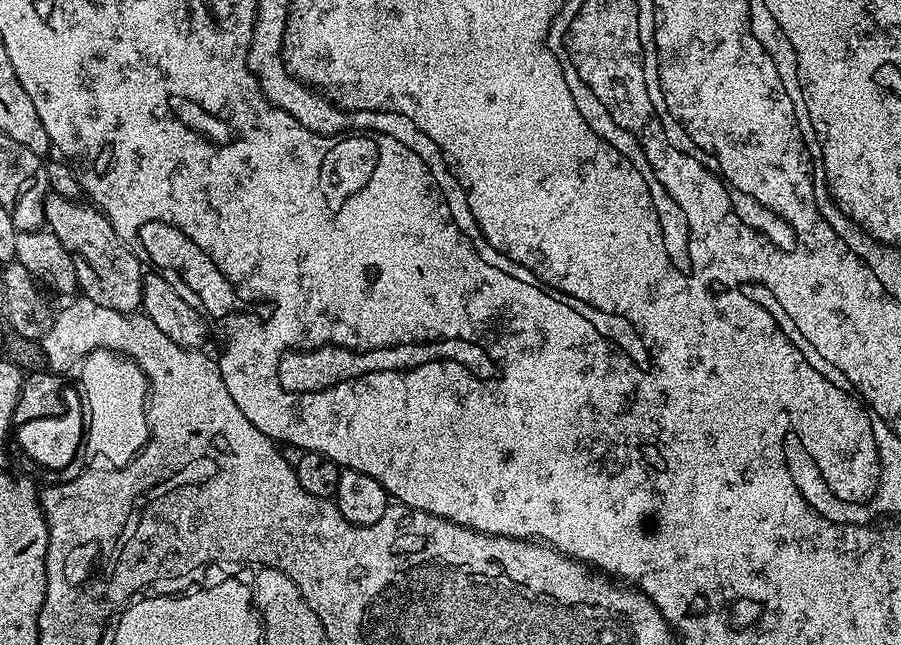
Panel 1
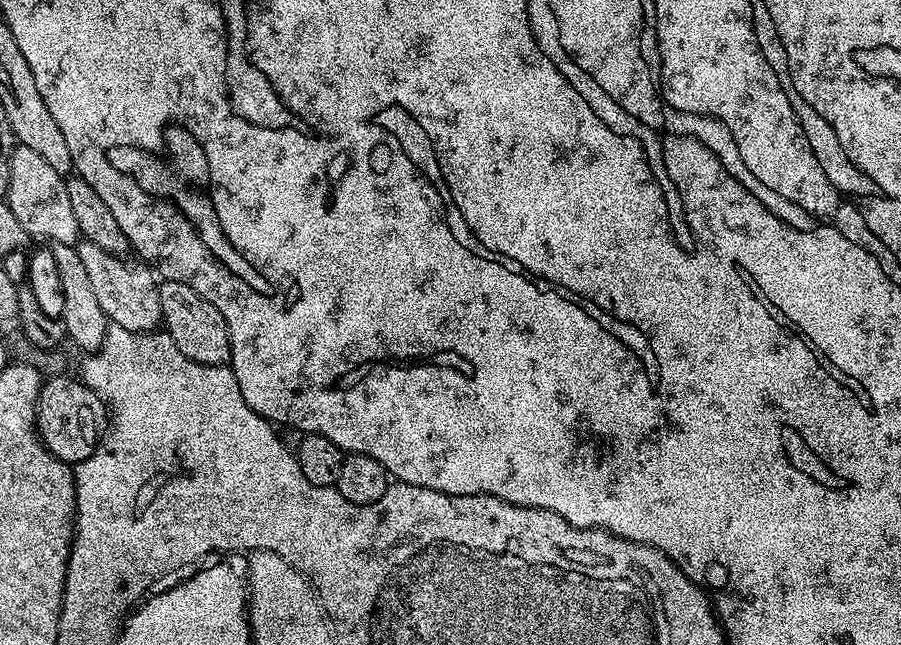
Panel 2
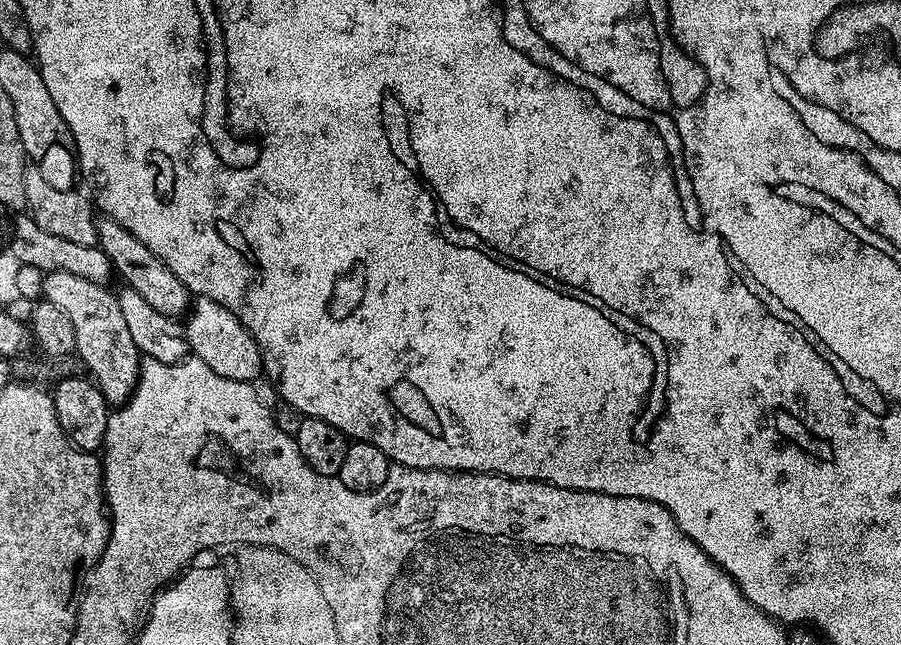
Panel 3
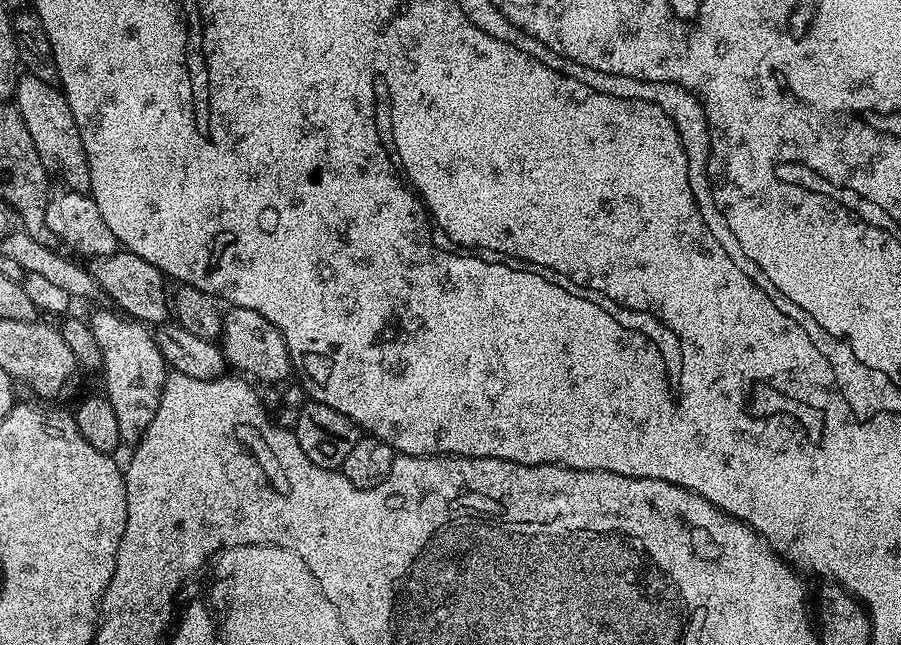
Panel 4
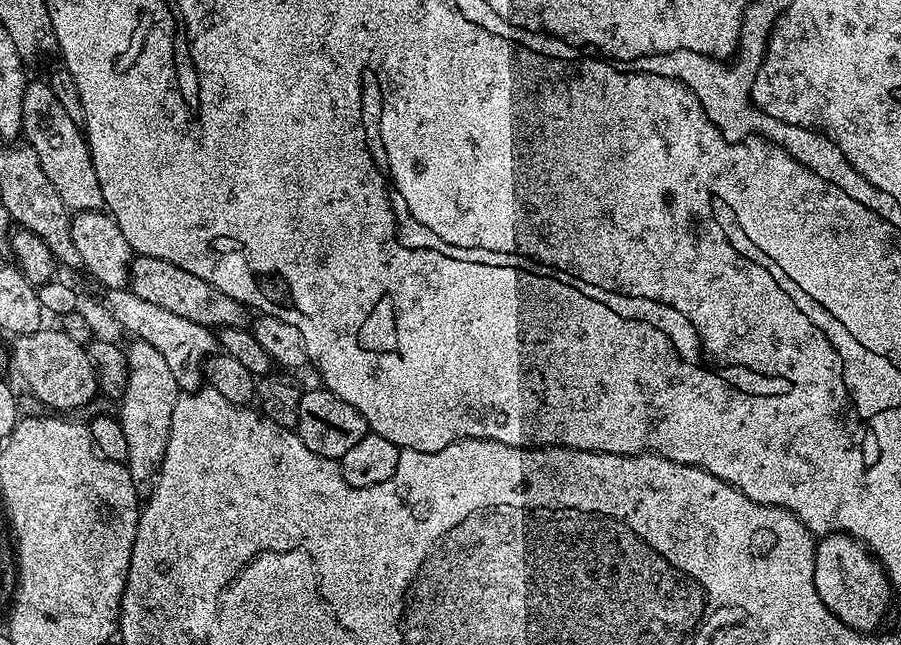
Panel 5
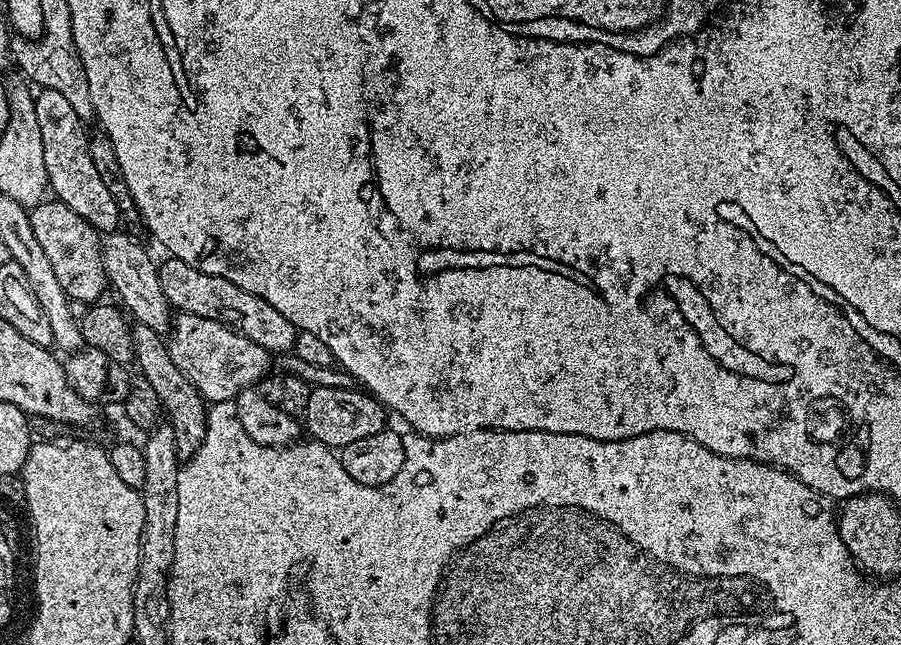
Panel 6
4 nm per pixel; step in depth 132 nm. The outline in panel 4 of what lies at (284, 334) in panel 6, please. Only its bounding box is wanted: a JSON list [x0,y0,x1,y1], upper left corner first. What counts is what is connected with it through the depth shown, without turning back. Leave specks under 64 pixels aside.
[90,250,170,326]

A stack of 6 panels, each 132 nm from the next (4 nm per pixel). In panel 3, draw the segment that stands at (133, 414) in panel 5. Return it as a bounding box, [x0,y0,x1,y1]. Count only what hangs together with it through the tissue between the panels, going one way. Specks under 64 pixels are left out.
[44,272,142,406]

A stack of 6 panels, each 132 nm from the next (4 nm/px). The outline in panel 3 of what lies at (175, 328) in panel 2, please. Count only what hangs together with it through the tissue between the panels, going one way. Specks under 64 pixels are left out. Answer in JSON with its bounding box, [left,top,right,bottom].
[186,296,264,382]

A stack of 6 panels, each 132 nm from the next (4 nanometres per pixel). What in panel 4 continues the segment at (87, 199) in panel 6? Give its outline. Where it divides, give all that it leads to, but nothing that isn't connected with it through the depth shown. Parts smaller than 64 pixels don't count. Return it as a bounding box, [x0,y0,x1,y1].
[14,74,91,193]

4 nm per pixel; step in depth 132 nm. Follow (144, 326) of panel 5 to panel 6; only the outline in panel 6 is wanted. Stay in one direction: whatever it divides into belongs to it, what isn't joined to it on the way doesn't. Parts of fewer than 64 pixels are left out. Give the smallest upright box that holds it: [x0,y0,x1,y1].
[166,312,270,405]

